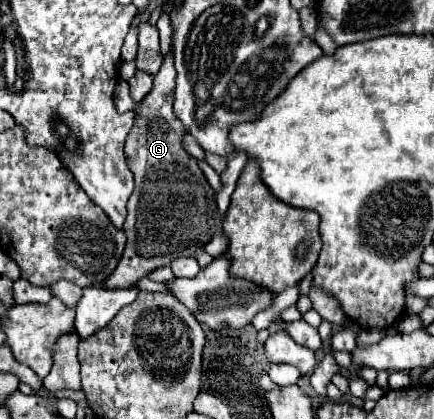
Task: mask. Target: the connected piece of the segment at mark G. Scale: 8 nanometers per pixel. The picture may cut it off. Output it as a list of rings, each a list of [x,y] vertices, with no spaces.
[[[165,58],[161,70],[153,78],[151,92],[135,108],[137,122],[125,142],[125,158],[135,174],[135,190],[129,198],[127,220],[123,226],[127,236],[125,252],[115,272],[105,282],[105,288],[109,290],[131,288],[151,270],[169,266],[181,256],[193,256],[217,232],[221,232],[221,214],[217,212],[215,190],[197,168],[197,160],[191,158],[181,144],[185,128],[173,114],[173,94],[173,60]]]

